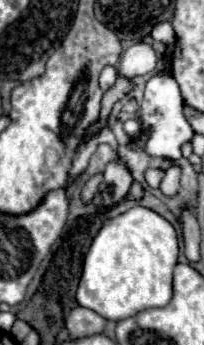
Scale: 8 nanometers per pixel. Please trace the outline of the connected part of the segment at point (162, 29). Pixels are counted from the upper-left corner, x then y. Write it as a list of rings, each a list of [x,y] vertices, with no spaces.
[[[169,22],[167,24],[155,24],[155,28],[151,30],[151,36],[153,36],[153,40],[163,42],[165,46],[169,46],[169,44],[175,42],[175,32],[173,32],[173,28],[171,28]]]

